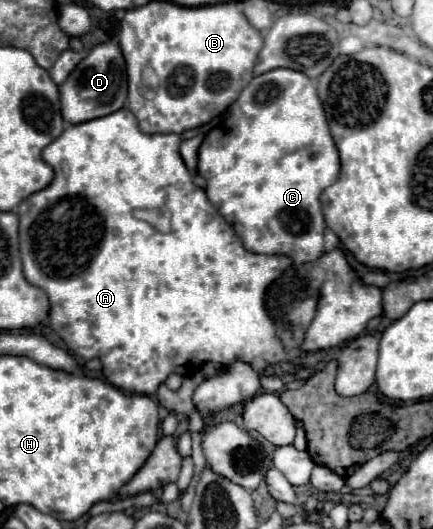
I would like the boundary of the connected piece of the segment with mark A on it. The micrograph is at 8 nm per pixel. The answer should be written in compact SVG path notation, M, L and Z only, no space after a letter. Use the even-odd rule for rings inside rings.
M121 108L109 116L95 118L81 124L71 124L63 130L63 134L53 140L43 150L43 160L53 166L55 178L53 182L31 194L17 206L19 216L19 252L23 260L23 274L33 284L47 292L49 298L49 320L55 334L63 338L67 348L81 356L83 360L99 358L103 362L103 374L107 380L133 394L155 394L157 386L165 382L165 378L173 372L177 374L195 374L205 362L219 362L229 366L237 360L247 362L253 370L265 372L267 368L281 364L287 358L287 350L277 338L275 322L269 318L265 310L265 290L273 280L277 280L287 268L291 268L289 256L265 256L253 254L241 246L235 230L225 222L225 218L217 212L217 208L209 202L205 190L193 184L193 174L187 170L181 154L179 154L181 136L179 134L143 134L137 126L137 120L127 108ZM139 210L151 210L147 218L139 218Z

